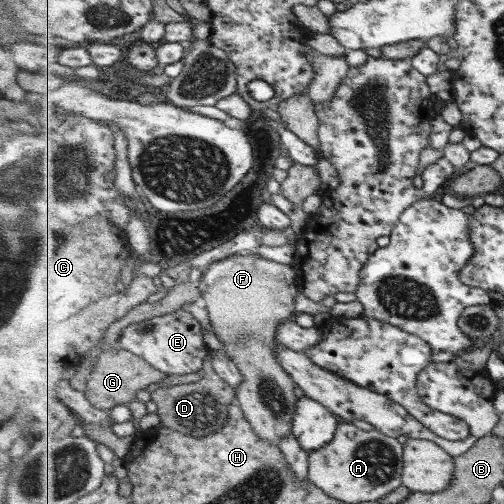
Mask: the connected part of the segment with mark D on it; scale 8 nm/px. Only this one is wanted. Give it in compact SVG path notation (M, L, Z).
M208 369L199 381L155 389L152 400L165 427L169 427L191 438L205 438L218 433L228 422L229 407L237 401L236 388Z

